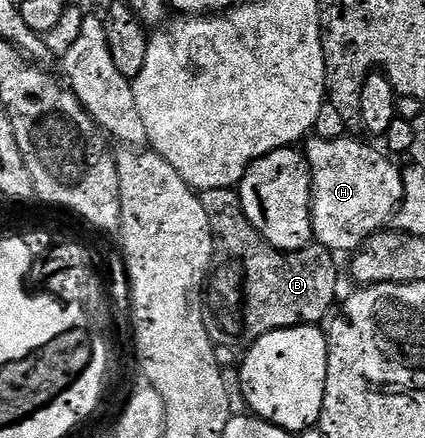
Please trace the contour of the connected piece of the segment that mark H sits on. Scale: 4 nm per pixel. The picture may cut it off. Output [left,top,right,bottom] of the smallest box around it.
[303,136,404,252]

